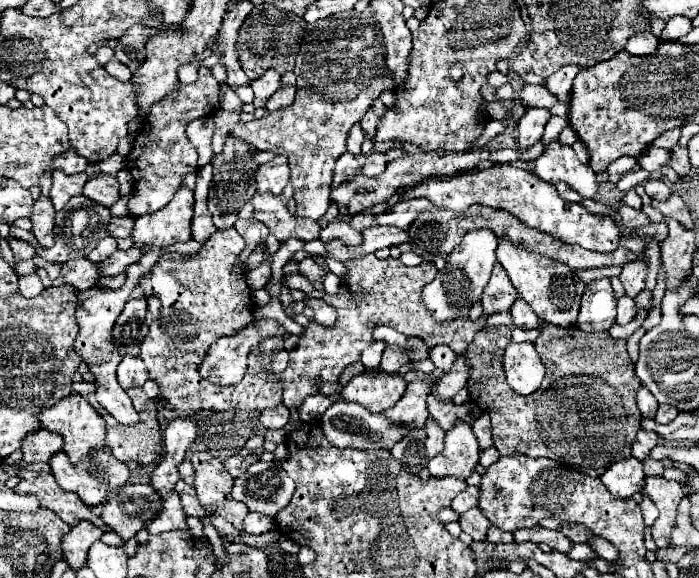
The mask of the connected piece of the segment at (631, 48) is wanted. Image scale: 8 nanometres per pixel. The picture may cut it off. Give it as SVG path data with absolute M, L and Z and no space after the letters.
M639 32L639 34L631 36L625 50L633 56L649 56L649 54L657 52L657 46L659 46L659 40L651 32Z

